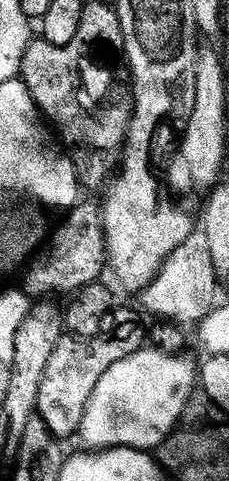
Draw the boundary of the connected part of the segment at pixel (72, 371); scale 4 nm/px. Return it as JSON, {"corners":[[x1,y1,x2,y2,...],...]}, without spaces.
{"corners":[[113,305,106,313,98,334,82,339,79,335,64,333,50,349,46,367,42,369,34,411,57,440,64,441,67,435,75,436,79,432,86,401,90,401,90,393,94,391,94,385,98,385,98,377,102,377,114,361,122,361,122,357,140,350,145,342,145,328,144,331,140,328,141,312,136,311]]}

